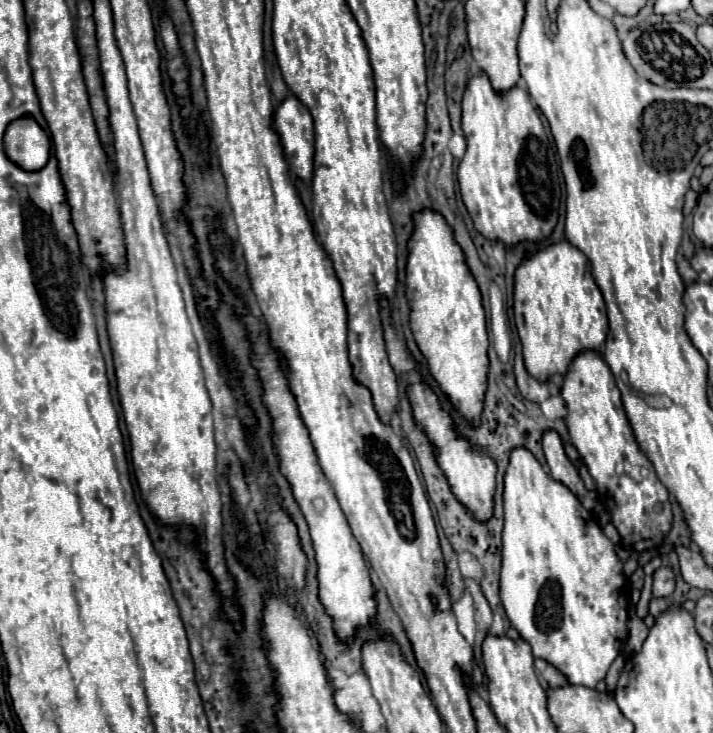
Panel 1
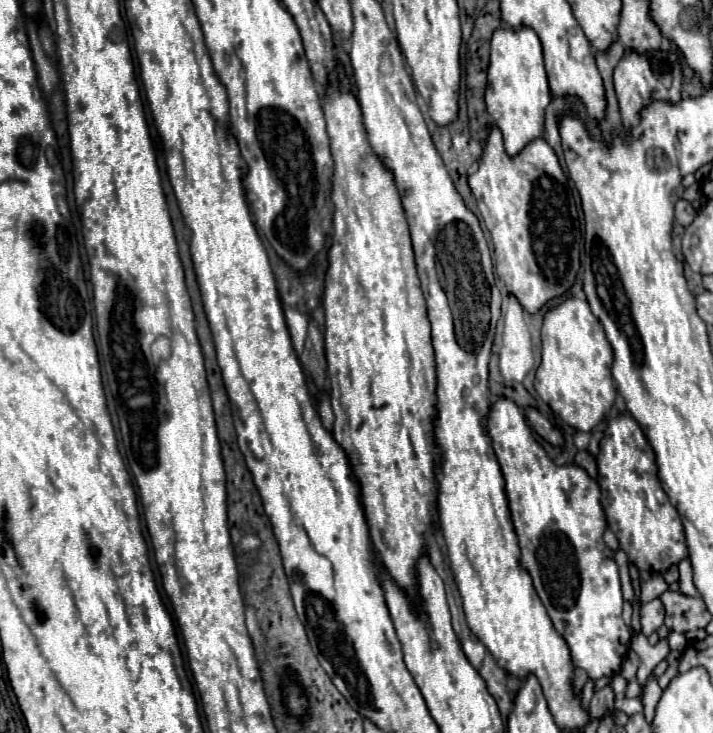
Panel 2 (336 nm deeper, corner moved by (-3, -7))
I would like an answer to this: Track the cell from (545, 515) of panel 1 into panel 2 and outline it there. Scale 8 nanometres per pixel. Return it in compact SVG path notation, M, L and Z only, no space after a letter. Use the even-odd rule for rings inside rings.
M496 398L486 414L488 436L496 458L502 466L506 480L506 494L512 512L512 522L518 534L522 550L522 566L530 572L538 598L542 600L554 628L568 642L572 652L572 662L584 668L592 680L602 676L616 676L620 672L622 660L630 650L630 630L622 620L622 590L618 564L614 552L604 544L602 534L606 530L606 516L600 506L600 486L588 472L576 464L556 466L542 446L526 446L526 442L536 442L530 428L526 426L524 414L510 398Z

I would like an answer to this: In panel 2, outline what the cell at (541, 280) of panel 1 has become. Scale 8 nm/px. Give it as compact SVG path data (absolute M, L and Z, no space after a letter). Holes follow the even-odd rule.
M568 298L560 306L552 308L544 316L542 324L542 364L536 370L534 388L538 396L558 414L568 426L580 432L590 432L596 424L600 424L612 410L614 398L616 398L616 386L614 378L610 374L612 368L612 348L606 340L604 328L598 322L598 318L590 312L588 302L578 298Z

